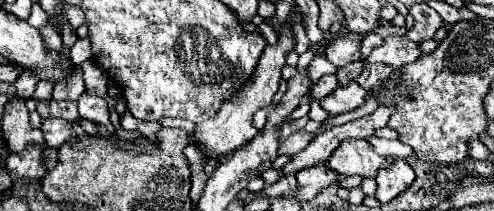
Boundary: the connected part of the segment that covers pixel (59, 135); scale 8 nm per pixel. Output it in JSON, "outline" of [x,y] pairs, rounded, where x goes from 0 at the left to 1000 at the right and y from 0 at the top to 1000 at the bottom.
{"outline":[[[89,564],[81,621],[89,630],[89,668],[97,697],[121,697],[130,668],[154,668],[146,583],[130,564]]]}

